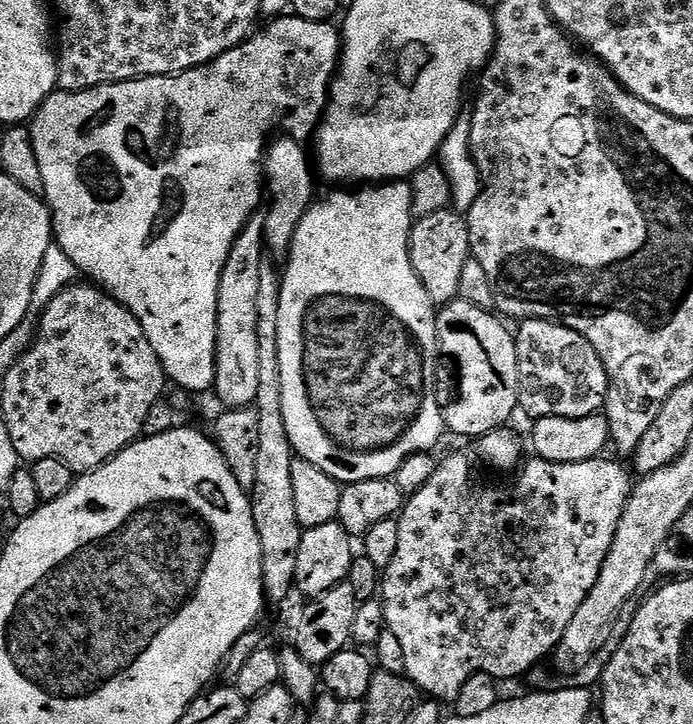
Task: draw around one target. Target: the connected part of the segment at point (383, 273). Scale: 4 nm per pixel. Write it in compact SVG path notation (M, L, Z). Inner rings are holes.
M385 182L375 186L360 186L355 190L332 190L328 200L313 203L311 210L302 218L298 234L294 236L292 250L286 257L288 269L283 269L280 305L278 306L278 360L281 362L282 416L292 451L306 462L314 462L318 470L326 470L341 486L367 480L383 480L395 477L398 466L406 458L419 452L431 453L432 447L446 436L444 410L436 405L436 388L428 375L436 368L436 359L441 359L440 339L436 333L437 305L433 304L426 286L414 274L410 262L410 234L414 223L412 210L412 185L408 182Z

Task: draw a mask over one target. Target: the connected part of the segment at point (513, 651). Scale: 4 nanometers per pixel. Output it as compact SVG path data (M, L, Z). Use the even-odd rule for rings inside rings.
M456 452L453 456L441 459L436 465L430 482L422 486L415 494L407 497L404 509L398 517L398 554L394 554L394 562L382 572L382 601L384 605L384 622L387 631L398 638L402 645L402 654L406 657L403 675L416 683L425 697L436 702L455 702L458 690L466 686L466 678L479 672L495 676L501 682L512 680L515 676L523 677L530 669L537 667L544 655L551 653L564 637L566 626L570 626L570 618L578 611L578 606L586 602L586 594L594 590L594 582L598 582L598 574L602 570L602 562L606 562L606 554L610 554L610 546L614 542L614 534L618 530L618 522L626 510L628 496L634 487L634 476L627 472L621 461L583 460L582 462L550 462L532 458L515 473L513 484L495 484L492 480L484 480L476 464L464 452Z

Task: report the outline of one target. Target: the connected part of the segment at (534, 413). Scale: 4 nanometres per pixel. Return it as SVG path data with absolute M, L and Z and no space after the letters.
M525 320L519 325L520 329L515 329L514 339L516 341L516 353L518 354L518 370L520 371L520 407L521 413L525 412L529 416L529 421L535 422L542 418L586 418L597 415L603 409L608 397L608 371L594 346L586 342L582 334L570 330L564 324L559 324L557 320Z

